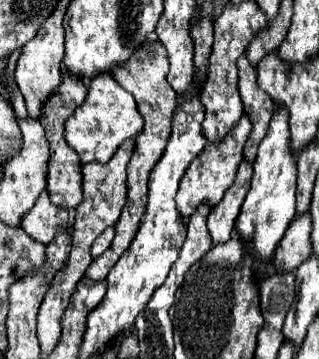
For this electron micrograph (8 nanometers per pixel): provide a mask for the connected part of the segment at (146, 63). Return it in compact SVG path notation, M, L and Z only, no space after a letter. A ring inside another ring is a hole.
M145 40L137 50L135 56L131 56L131 60L127 60L127 64L119 64L119 68L113 68L111 74L113 78L125 88L129 90L139 106L139 112L145 120L145 128L143 132L135 138L135 150L133 156L127 164L127 204L115 224L115 238L111 242L111 248L107 248L107 252L103 252L99 258L95 258L89 266L89 270L85 272L85 278L91 280L105 280L109 270L115 266L115 262L121 258L121 254L129 248L131 240L135 238L137 230L139 230L139 222L141 216L145 214L145 206L147 206L147 182L149 182L149 172L153 170L153 166L157 164L157 160L163 156L165 152L165 144L171 136L171 118L173 118L173 110L177 106L177 94L175 90L169 86L169 82L165 80L169 72L169 60L167 60L167 50L163 48L163 44L157 42L149 42Z

